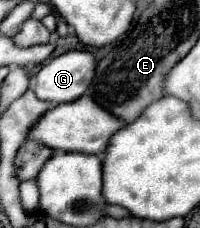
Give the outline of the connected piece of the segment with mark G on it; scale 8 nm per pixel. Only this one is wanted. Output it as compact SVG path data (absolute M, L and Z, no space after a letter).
M68 51L38 71L34 93L42 101L70 103L84 95L88 83L92 83L94 69L96 59L92 53Z

